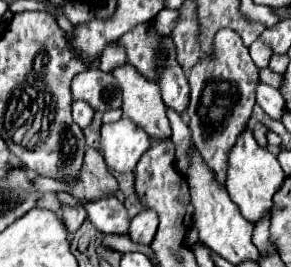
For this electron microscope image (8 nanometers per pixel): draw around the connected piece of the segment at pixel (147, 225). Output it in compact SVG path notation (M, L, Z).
M142 210L132 218L130 224L130 238L138 244L150 244L158 230L158 216L154 210Z

